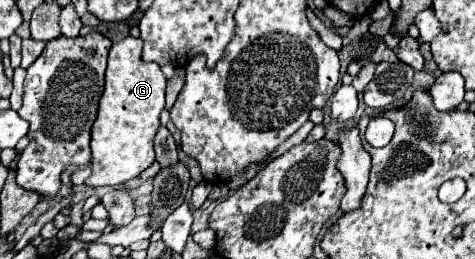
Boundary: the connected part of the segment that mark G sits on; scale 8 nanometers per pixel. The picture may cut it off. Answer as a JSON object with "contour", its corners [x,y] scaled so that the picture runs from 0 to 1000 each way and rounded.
{"contour":[[[265,143],[232,189],[219,359],[211,375],[202,467],[189,498],[194,676],[177,699],[189,722],[265,707],[328,622],[320,544],[337,490],[337,429],[345,421],[349,297],[337,274],[337,251],[303,243],[295,212],[299,158],[282,143]]]}

